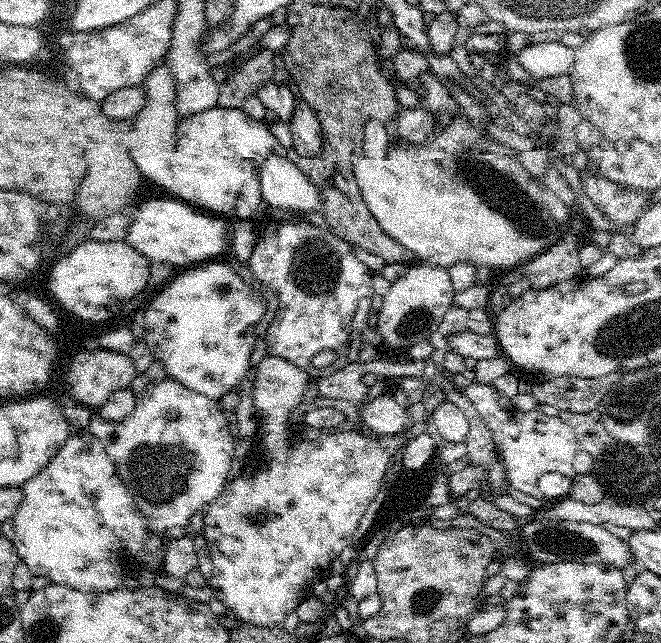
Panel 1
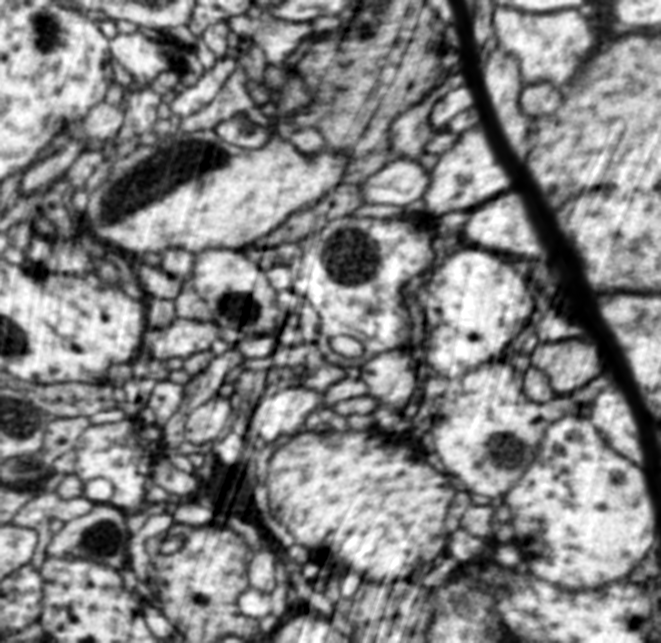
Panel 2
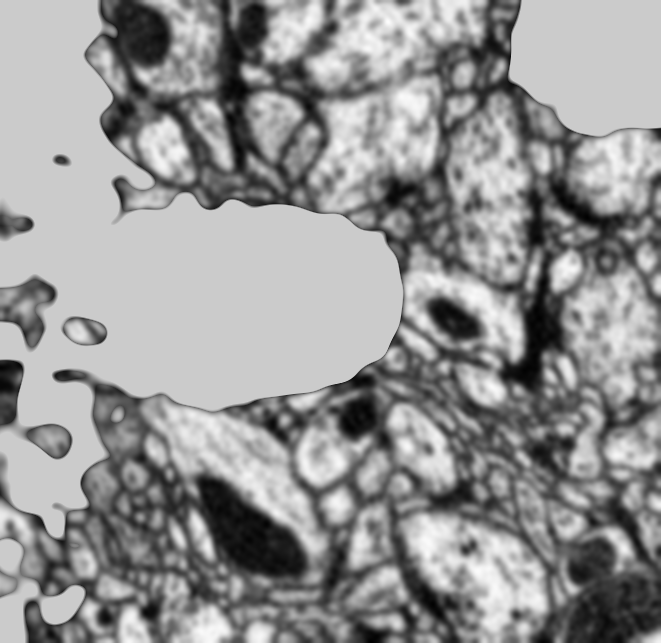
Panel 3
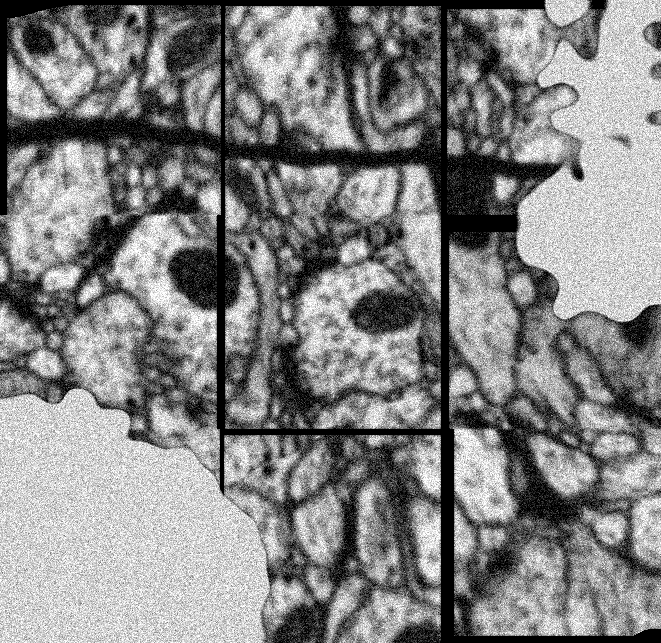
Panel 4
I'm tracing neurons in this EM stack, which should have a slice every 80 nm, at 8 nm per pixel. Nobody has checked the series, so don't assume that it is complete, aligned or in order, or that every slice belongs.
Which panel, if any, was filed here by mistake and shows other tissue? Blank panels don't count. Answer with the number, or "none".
none

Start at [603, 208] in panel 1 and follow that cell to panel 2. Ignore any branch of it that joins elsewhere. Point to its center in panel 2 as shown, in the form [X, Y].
[44, 171]

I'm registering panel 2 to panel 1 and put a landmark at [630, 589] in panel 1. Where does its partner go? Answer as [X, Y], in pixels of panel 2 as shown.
[38, 590]

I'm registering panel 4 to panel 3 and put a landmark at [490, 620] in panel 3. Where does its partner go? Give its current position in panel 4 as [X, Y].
[312, 12]

